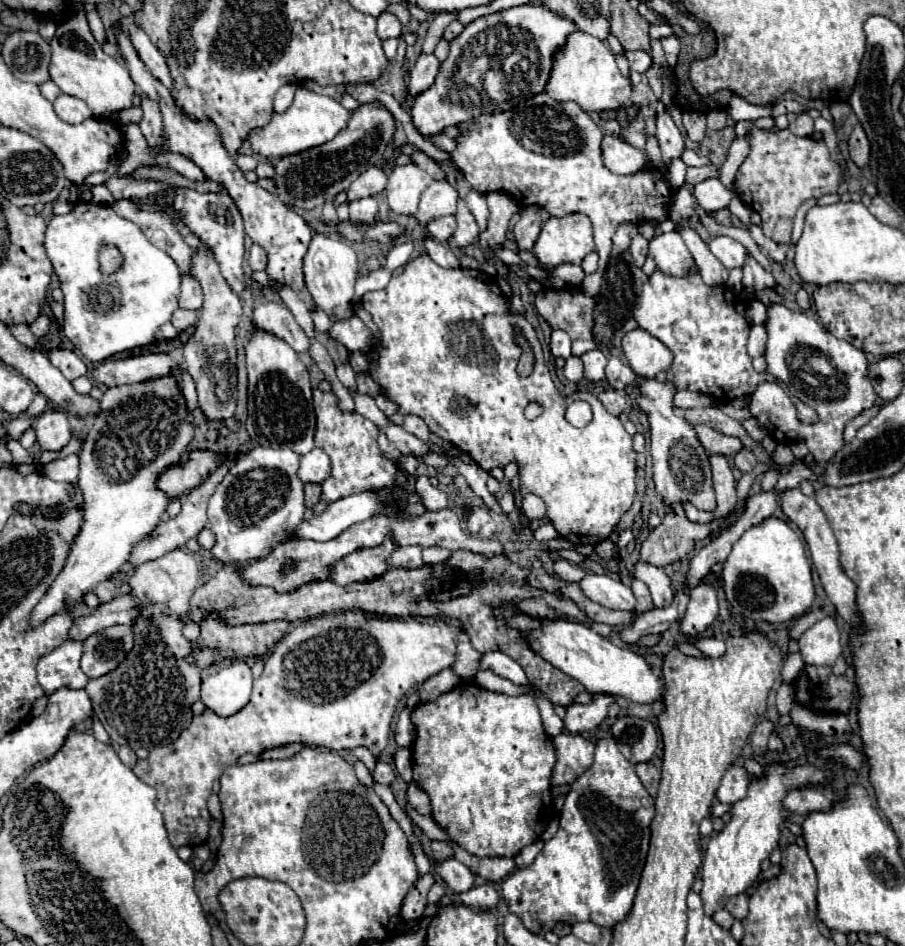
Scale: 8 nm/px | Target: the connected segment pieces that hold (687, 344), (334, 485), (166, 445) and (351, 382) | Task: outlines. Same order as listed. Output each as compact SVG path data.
M655 270L655 274L649 276L649 280L643 284L633 316L643 330L659 338L675 354L675 360L667 372L667 380L673 382L673 386L677 386L679 390L693 390L721 402L731 402L739 396L751 396L761 382L773 380L773 376L769 374L757 374L753 370L751 356L747 354L745 344L749 334L749 322L745 320L745 302L725 286L707 286L697 272L673 278Z
M313 390L313 406L317 416L315 446L323 448L333 464L331 478L323 482L323 504L333 504L337 498L347 498L349 494L359 494L361 490L381 490L381 486L397 486L399 466L385 458L379 450L377 438L379 430L373 422L357 412L345 412L339 408L339 398L333 392Z
M165 376L105 390L101 414L95 418L93 430L79 454L85 522L73 542L65 568L31 610L31 626L41 626L51 616L69 610L129 562L131 550L157 528L161 514L167 510L167 494L155 486L159 474L185 460L191 440L191 414L185 408L185 398L175 378Z
M343 364L337 368L337 376L339 376L339 382L347 388L347 390L357 390L357 384L355 384L355 370L349 366L349 364Z

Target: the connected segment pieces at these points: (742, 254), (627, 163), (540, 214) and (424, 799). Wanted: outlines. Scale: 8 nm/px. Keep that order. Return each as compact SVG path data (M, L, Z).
M715 236L709 242L709 250L715 254L715 258L727 268L743 268L745 258L747 258L747 248L739 244L737 240L729 236Z
M605 134L603 136L603 160L613 174L635 174L649 166L649 154L635 146Z
M527 206L521 210L521 220L513 228L519 252L533 250L533 244L541 232L541 224L545 220L549 220L549 212L541 206Z
M413 780L409 782L409 788L407 788L407 800L409 804L423 816L431 816L431 800L427 796L427 792Z

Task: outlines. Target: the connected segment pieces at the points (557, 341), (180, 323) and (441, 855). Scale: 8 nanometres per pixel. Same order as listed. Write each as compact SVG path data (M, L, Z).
M553 330L551 334L551 354L569 358L571 356L571 338L565 330Z
M177 308L177 312L173 312L171 322L173 322L173 326L177 330L185 330L185 328L189 328L189 326L193 326L197 322L197 312L185 310L185 308Z
M433 840L433 842L431 842L431 850L433 850L435 862L441 862L441 860L453 856L453 850L451 850L451 846L449 846L447 842L437 842L437 840Z

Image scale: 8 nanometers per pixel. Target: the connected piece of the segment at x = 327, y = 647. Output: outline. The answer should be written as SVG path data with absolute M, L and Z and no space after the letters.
M339 612L311 618L295 626L273 648L265 662L261 678L253 682L253 694L249 704L229 718L221 718L211 710L195 716L191 726L181 736L161 748L153 748L149 758L139 760L133 768L135 776L157 790L157 808L163 812L169 840L175 848L197 848L207 842L209 836L209 810L207 798L211 796L213 782L223 774L223 768L235 764L239 756L253 752L287 746L301 742L307 746L323 746L329 750L353 750L365 746L377 756L389 740L391 720L399 700L415 686L423 684L433 674L449 668L455 662L455 636L457 628L443 620L435 624L423 618L397 618L389 622L367 620L363 612Z

